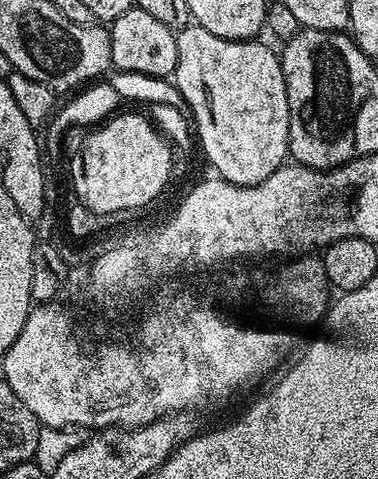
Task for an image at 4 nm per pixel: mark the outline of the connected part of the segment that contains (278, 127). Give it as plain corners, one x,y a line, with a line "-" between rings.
194,22
178,29
175,41
177,66
173,83
191,107
197,144
199,142
203,147
208,162
219,171
216,173
222,179
241,186
260,184
262,180
269,178
269,174
283,167
289,156
291,111
285,90
283,65
276,49
274,52
273,49
259,44
260,42
245,46
244,41
241,40
217,38
217,34
209,34
209,30

